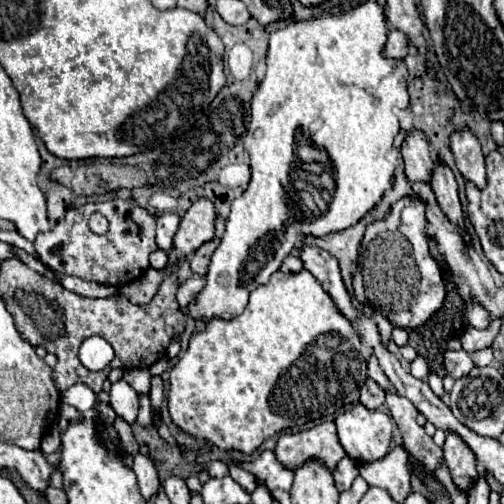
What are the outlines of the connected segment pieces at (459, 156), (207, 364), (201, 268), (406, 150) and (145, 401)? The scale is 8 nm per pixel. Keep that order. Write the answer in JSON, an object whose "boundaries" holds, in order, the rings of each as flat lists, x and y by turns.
{"boundaries":[[[470,128,456,130,450,136,450,148,456,158,456,166,462,172,462,176,470,182,474,182,478,188,484,188,486,184,486,164,482,158,482,148,478,138]],[[302,270,298,274,284,274,284,272,274,272,268,280,268,284,258,286,256,290,252,290,248,306,244,308,242,314,238,314,232,320,224,320,224,318,210,318,206,322,206,328,200,332,194,332,190,336,190,344,188,350,184,352,184,356,178,358,178,362,174,364,172,372,170,372,170,396,168,396,168,410,170,416,174,420,176,426,180,426,182,430,190,432,192,436,204,438,206,442,222,448,222,450,240,450,244,454,252,454,254,450,258,450,258,446,268,440,270,436,298,426,298,424,308,424,326,416,332,416,340,410,344,410,346,406,350,406,352,402,358,400,360,396,360,388,366,382,366,358,362,356,362,342,360,336,354,332,354,328,350,326,350,322,338,312,338,308,332,304,332,298,322,290,320,282,308,274,308,270]],[[210,240,210,242,206,242,204,246,200,246,200,248,194,252,194,256,190,258,190,270,192,270,194,274,204,276,204,274,208,272,210,258,212,258,214,250,216,250,216,244,214,244,212,240]],[[410,130,402,142,402,156,406,162,406,176,410,180,428,182,434,170,434,160,430,156,430,144,420,130]],[[140,396,140,412,138,412,138,420,140,426,150,426,152,424,152,408,150,408,150,398,148,396]]]}

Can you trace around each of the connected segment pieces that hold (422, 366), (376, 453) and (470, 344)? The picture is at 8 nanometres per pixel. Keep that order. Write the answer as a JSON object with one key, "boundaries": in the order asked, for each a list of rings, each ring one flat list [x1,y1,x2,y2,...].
{"boundaries":[[[416,356,414,360,412,360,412,370,410,370,410,374,414,376,414,378,426,378,428,376,428,364,426,364,426,360,422,358,422,356]],[[358,404,352,410,340,414,336,418,336,428,338,428,338,438,346,454,356,462,356,466,382,460,388,450,390,450,390,438,392,438,392,420,388,414,380,410,368,410,366,406]],[[495,319,486,330,478,330,467,325,464,329,468,330,464,330,459,337,462,349,466,352,473,352,490,347,499,332,501,324,502,319]]]}

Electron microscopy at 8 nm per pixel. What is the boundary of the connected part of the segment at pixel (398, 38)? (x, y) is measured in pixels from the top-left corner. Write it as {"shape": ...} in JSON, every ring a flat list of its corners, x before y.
{"shape":[[398,30,390,32,386,46,384,46,384,56,386,58,404,58,406,54,408,54,408,38]]}

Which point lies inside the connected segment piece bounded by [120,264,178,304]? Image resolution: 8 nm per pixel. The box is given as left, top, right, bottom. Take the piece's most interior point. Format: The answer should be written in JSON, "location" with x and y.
{"location":[141,291]}

